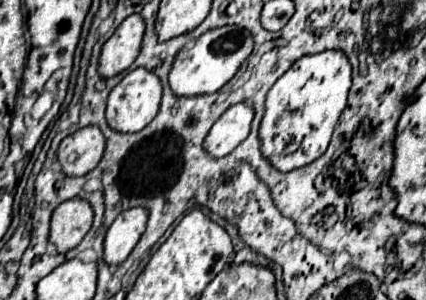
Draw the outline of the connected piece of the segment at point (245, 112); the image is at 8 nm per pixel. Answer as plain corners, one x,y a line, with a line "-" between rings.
232,105
208,131
204,139
204,149
216,159
226,157
248,137
252,117
254,109
250,109
250,105

